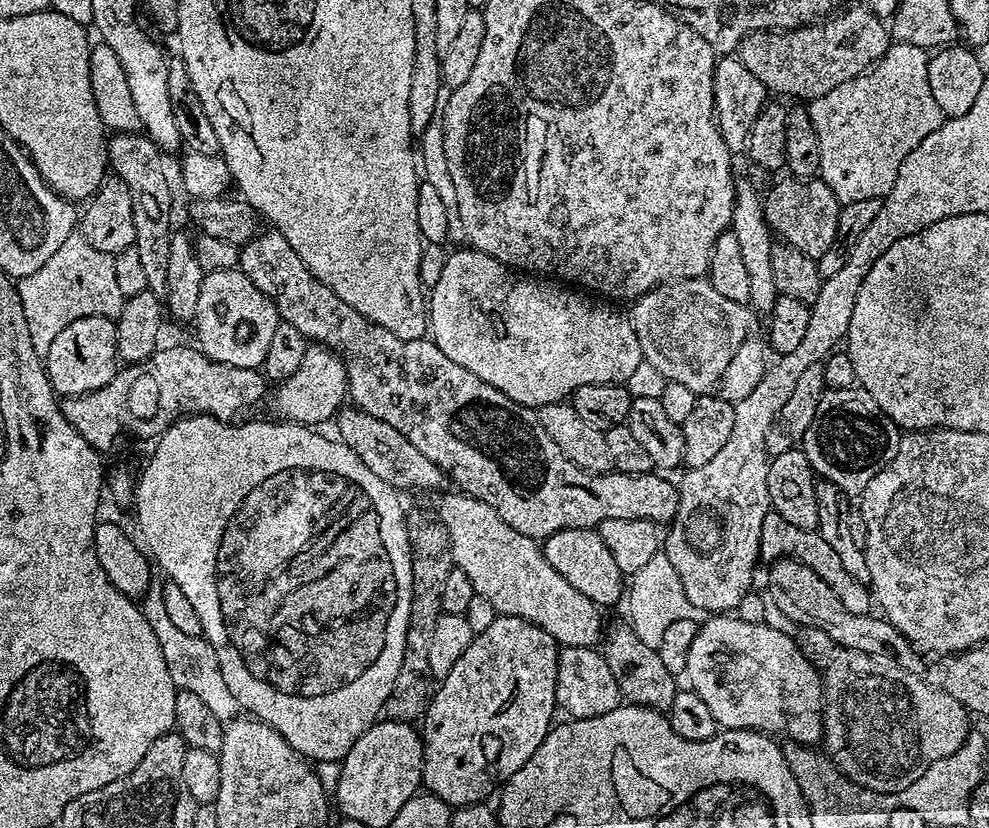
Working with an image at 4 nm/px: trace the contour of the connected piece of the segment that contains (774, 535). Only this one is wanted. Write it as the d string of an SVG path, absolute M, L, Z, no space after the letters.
M770 510L761 526L760 560L771 562L782 556L790 556L810 566L810 570L814 570L814 574L818 574L818 578L822 578L822 582L826 582L826 586L830 586L830 590L838 594L838 602L842 602L842 606L846 606L850 614L869 614L873 611L874 597L869 587L850 578L850 573L842 567L842 562L834 555L834 549L827 544L826 538L822 538L817 531L807 532L798 526L790 526L786 518Z

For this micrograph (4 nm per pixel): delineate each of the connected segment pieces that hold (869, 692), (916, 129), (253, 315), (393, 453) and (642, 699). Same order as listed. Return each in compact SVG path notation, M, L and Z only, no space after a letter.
M847 650L837 651L836 657L823 665L823 751L857 786L878 793L906 788L928 766L958 750L968 736L968 709L943 688L916 675L920 674Z
M893 43L884 59L863 76L842 82L842 86L834 86L830 94L819 96L807 105L818 134L818 147L822 150L819 179L826 181L830 190L834 190L841 205L888 196L894 186L894 178L898 178L898 166L902 166L906 154L910 154L926 134L934 134L934 130L944 124L945 114L938 102L934 102L934 94L930 94L929 59L929 53L919 44Z
M239 267L205 275L194 321L195 343L214 362L259 369L266 358L274 330L278 330L281 322L274 302L270 302L270 298L266 298L266 294L262 294L262 290L258 290Z
M344 406L336 413L335 424L340 431L338 436L342 443L354 450L354 454L358 454L362 462L366 462L370 474L378 474L378 478L382 478L382 482L386 482L391 488L436 488L440 483L445 483L444 471L434 466L434 462L430 462L430 458L421 454L406 438L402 438L402 434L398 434L394 426L382 422L382 418L374 418L355 406Z
M627 622L607 625L602 636L602 653L608 660L610 671L620 688L620 695L629 704L640 704L643 708L667 710L674 702L674 694L678 691L677 677L666 670L662 658L658 658L655 648L646 646L638 634L634 634L632 625Z

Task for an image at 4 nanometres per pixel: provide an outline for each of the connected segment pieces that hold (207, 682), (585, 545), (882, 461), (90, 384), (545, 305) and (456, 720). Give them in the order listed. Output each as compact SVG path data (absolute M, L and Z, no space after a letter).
M159 583L148 585L142 597L142 611L154 630L154 638L158 638L158 646L162 646L162 658L166 658L166 670L170 670L170 678L177 690L195 694L214 714L214 718L229 721L237 715L238 705L234 694L230 694L230 686L226 686L226 678L222 678L222 670L218 666L218 658L214 654L214 646L203 636L182 634L166 614L163 604L164 589Z
M567 528L558 530L558 534L548 537L543 541L542 551L546 562L574 586L586 598L590 598L597 606L604 604L621 603L626 592L625 573L618 570L618 562L610 555L610 550L606 550L606 542L602 542L599 531L596 528Z
M829 388L818 402L814 422L810 422L810 430L806 430L802 441L802 451L819 479L834 482L845 496L856 498L870 486L870 478L898 454L901 435L901 429L884 415L866 389Z
M91 316L70 322L70 326L54 338L50 350L42 359L48 381L57 397L81 396L106 386L106 382L116 377L118 371L115 319L111 316Z
M464 246L461 252L454 254L452 252L447 257L438 284L430 289L430 307L427 309L430 336L431 339L436 341L436 344L442 350L442 354L446 354L446 358L458 362L458 366L470 370L470 374L474 374L478 378L482 378L482 382L494 386L494 390L502 390L502 394L506 394L506 398L510 398L519 404L525 404L528 408L538 409L547 404L558 404L567 401L571 397L572 392L578 390L578 386L625 382L642 360L640 343L630 326L630 322L621 313L619 316L614 309L607 308L607 306L612 306L609 306L607 303L604 303L605 305L599 304L599 302L604 303L591 295L585 294L583 291L573 290L563 283L553 282L548 278L537 278L532 274L517 274L502 262L490 258L490 254L478 252L471 246Z
M497 615L486 630L473 635L466 654L462 654L462 658L454 662L454 670L439 681L428 707L422 712L423 787L429 788L444 804L479 804L487 801L487 796L492 791L493 795L515 772L522 770L530 754L542 746L549 728L553 727L552 715L558 712L555 698L558 662L555 638L517 616Z

